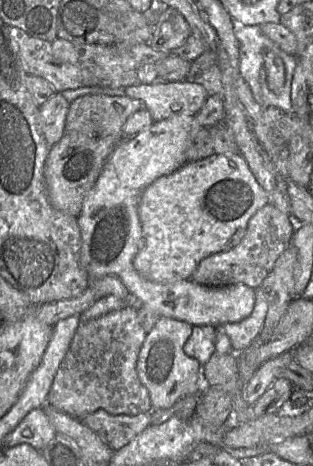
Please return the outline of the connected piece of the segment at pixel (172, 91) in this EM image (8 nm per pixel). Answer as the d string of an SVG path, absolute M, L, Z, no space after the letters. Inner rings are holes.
M156 81L124 88L123 95L142 101L154 121L173 115L196 115L208 93L197 81Z

